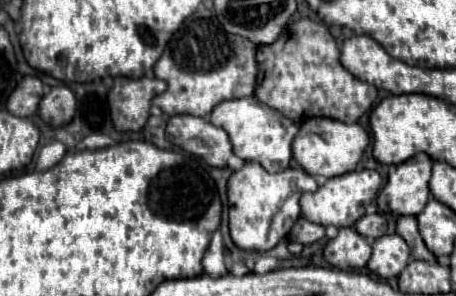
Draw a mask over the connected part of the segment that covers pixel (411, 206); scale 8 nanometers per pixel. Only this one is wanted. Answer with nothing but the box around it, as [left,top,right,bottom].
[378,154,432,216]

